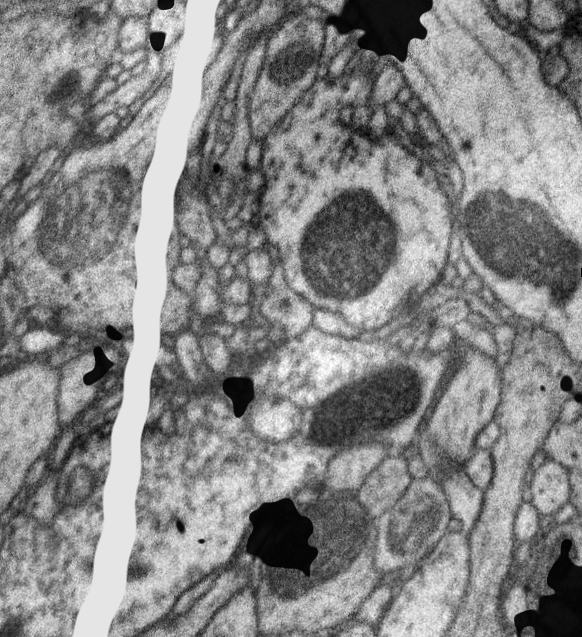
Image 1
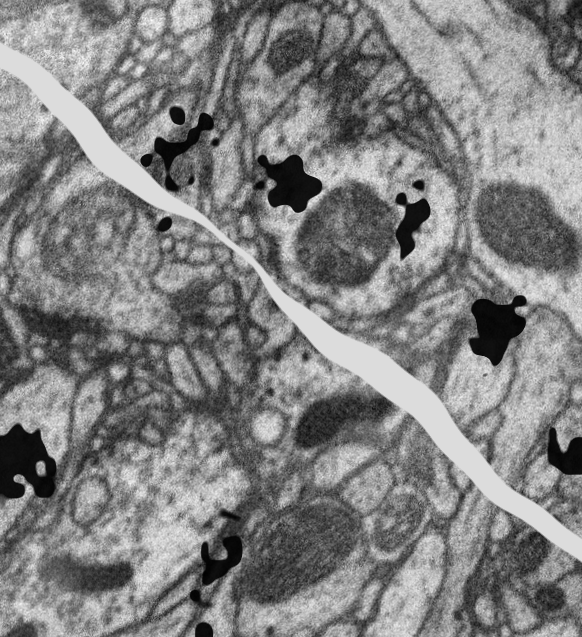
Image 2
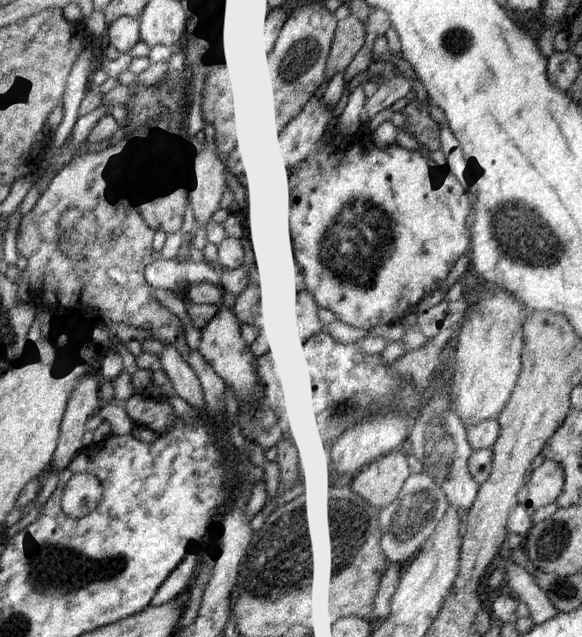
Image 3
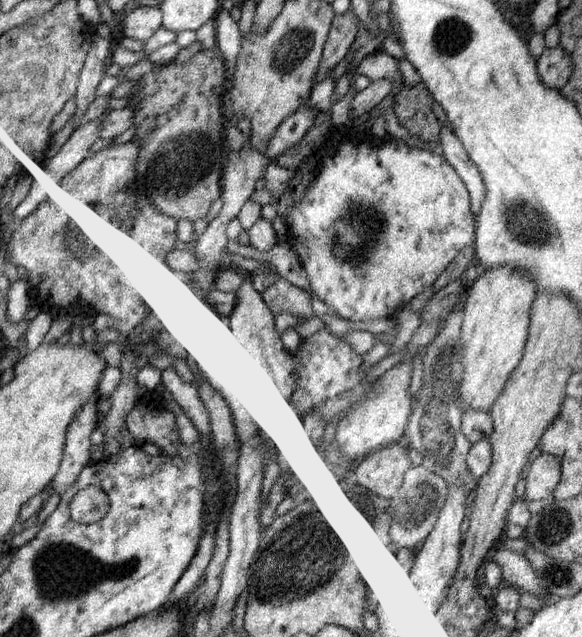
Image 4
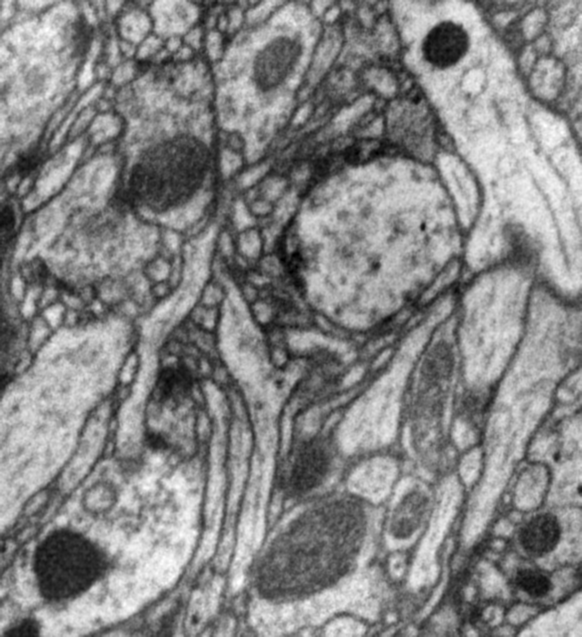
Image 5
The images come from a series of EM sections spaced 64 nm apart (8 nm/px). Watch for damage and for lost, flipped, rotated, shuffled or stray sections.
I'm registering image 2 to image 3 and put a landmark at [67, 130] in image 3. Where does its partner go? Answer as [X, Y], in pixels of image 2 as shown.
[66, 140]

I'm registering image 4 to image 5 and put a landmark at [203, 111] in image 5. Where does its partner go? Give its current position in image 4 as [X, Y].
[217, 99]

